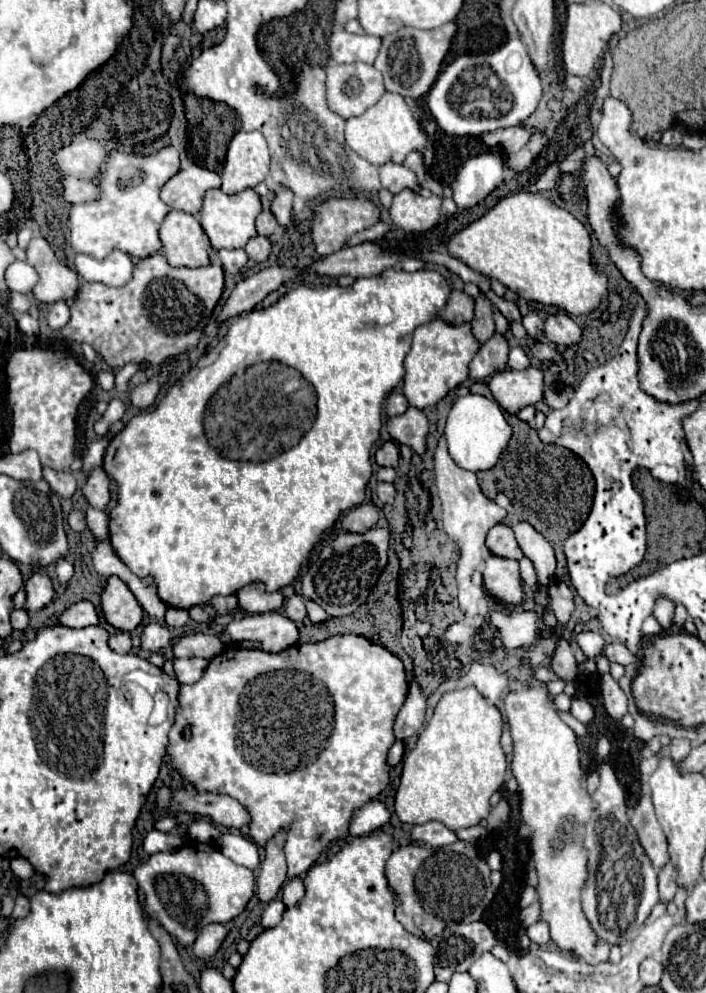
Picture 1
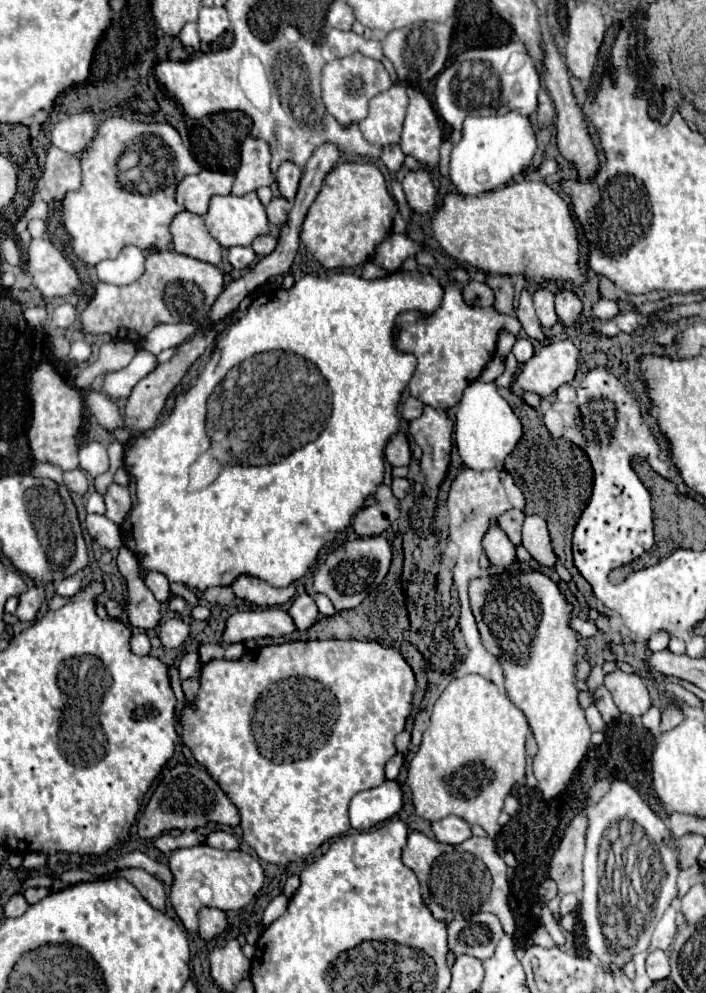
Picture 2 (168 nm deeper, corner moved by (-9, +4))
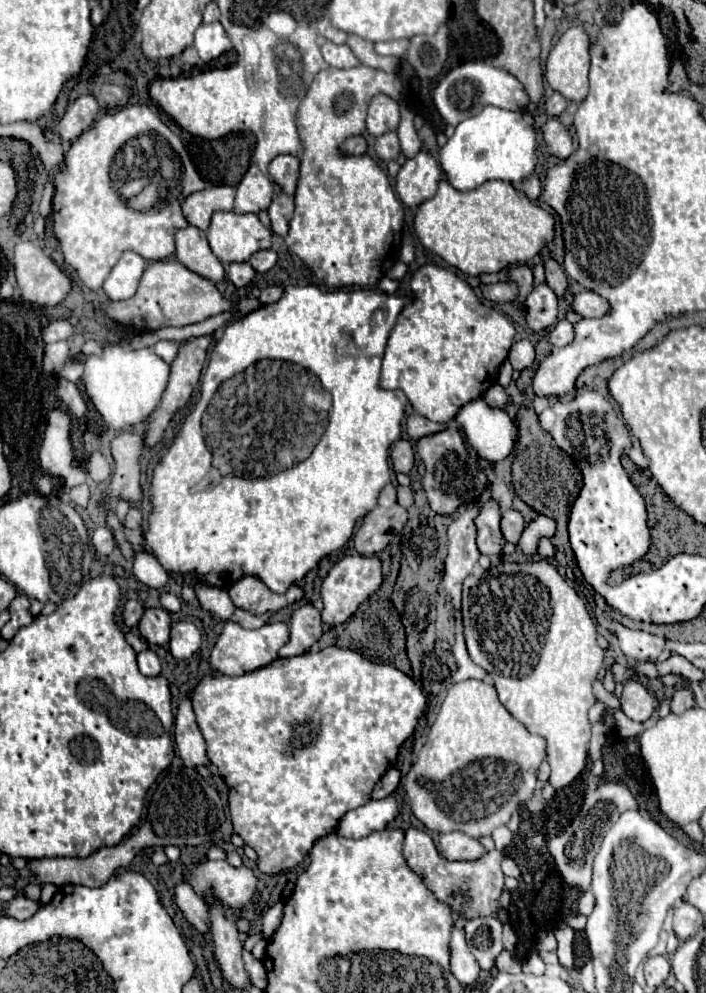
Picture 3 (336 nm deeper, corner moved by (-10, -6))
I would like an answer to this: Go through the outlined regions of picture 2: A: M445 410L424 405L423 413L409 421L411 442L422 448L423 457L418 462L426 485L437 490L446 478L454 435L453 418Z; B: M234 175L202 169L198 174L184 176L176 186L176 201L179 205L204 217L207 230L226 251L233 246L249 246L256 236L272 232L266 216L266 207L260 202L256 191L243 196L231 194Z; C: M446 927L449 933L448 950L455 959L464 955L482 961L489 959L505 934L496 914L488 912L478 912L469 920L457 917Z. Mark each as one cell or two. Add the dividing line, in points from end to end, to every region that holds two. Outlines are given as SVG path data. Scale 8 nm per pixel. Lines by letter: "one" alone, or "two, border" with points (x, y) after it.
A: one
B: two, border (230, 193), (213, 195), (209, 199), (204, 216)
C: one

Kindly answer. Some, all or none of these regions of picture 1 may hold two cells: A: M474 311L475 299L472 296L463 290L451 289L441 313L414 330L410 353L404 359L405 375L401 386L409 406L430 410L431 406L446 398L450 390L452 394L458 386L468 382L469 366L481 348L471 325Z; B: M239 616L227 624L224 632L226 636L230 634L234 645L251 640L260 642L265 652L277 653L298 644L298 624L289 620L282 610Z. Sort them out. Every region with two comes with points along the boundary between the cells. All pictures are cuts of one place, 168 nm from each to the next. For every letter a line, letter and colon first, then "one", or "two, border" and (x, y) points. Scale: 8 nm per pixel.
A: two, border (440, 313), (447, 321), (454, 324), (464, 321), (470, 322)
B: one

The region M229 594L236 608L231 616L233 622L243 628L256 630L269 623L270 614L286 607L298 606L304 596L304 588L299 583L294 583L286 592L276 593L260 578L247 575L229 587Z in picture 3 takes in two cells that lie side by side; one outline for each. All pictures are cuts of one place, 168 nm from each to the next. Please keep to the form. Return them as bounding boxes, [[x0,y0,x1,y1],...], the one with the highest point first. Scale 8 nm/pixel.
[[229,575,304,616],[231,608,270,630]]

